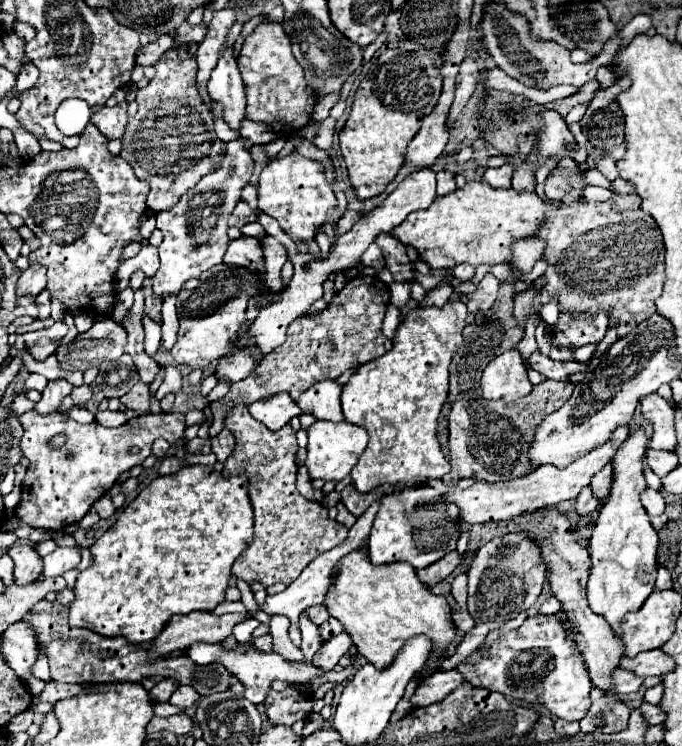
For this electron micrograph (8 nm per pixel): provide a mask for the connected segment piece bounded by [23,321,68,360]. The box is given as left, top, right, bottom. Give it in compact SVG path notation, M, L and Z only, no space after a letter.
M57 321L49 327L49 330L37 330L37 332L27 332L23 334L25 344L29 346L27 350L33 354L35 360L43 360L43 356L51 356L56 352L61 340L68 333L68 326L64 321Z

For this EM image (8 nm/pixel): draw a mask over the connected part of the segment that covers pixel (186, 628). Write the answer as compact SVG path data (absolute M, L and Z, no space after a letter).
M191 612L185 616L173 616L163 628L159 638L153 640L149 648L149 658L167 656L189 648L195 642L223 642L233 634L233 626L253 618L253 614L223 614L215 616L213 612Z

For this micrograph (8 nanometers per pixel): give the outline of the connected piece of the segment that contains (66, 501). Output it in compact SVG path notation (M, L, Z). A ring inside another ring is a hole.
M37 410L25 412L19 420L25 430L21 452L31 460L31 464L23 480L23 496L15 514L31 528L41 530L63 530L65 526L79 522L93 502L115 484L121 472L131 470L151 454L151 444L157 438L165 438L175 444L185 432L183 414L143 414L119 428L105 428L99 422L79 424L75 420L57 418L57 412L39 414ZM57 434L65 436L65 444L51 448L49 440ZM135 446L139 448L137 456L131 454L131 448ZM69 452L73 452L73 458L67 456Z

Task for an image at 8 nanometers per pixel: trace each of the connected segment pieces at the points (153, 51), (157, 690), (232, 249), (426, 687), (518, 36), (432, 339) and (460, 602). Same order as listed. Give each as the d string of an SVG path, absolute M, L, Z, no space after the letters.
M161 36L159 40L147 44L147 46L141 46L137 50L137 64L141 66L153 66L161 54L165 54L171 46L173 46L173 38L171 36Z
M163 678L163 680L151 690L151 696L153 696L155 700L159 700L159 702L169 702L171 694L173 694L177 688L179 688L179 682L175 682L175 680L171 680L171 678Z
M237 238L229 244L225 254L225 264L229 266L241 266L247 270L253 270L259 276L265 276L265 260L263 260L263 248L257 238Z
M457 670L435 672L417 688L417 692L411 698L411 704L413 706L435 704L437 700L443 700L449 692L453 692L461 682L463 682L463 676Z
M489 4L485 8L485 16L483 16L483 22L481 22L481 32L483 32L483 42L485 42L485 48L489 52L489 56L495 60L495 64L507 72L511 78L519 80L521 84L525 86L537 86L541 90L547 90L547 88L553 88L557 84L573 84L573 86L583 86L587 80L595 78L597 74L597 68L599 66L609 66L611 60L619 54L619 50L623 50L637 34L641 32L647 32L651 28L651 20L649 16L635 16L623 30L621 30L621 36L611 40L603 52L599 56L595 56L593 62L589 64L573 64L571 62L571 52L565 48L565 46L559 46L555 42L535 42L531 36L529 36L529 24L523 16L517 16L513 12L507 10L505 4Z
M449 300L443 308L429 306L411 310L395 332L393 348L385 356L361 364L357 372L349 378L349 382L343 386L341 404L345 420L363 426L369 432L369 444L351 472L353 484L359 492L371 492L377 486L395 486L395 484L409 484L415 480L443 478L451 470L449 460L445 458L437 442L437 418L441 406L447 400L451 358L463 344L461 330L467 324L465 318L467 318L467 308L461 300Z
M459 576L457 580L453 580L451 594L455 596L457 606L465 606L465 600L467 600L467 578L465 576Z

